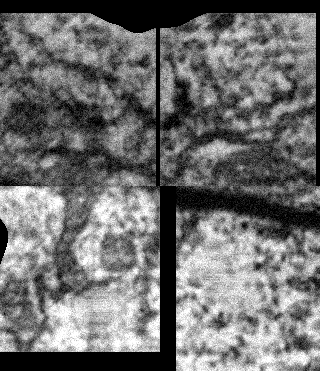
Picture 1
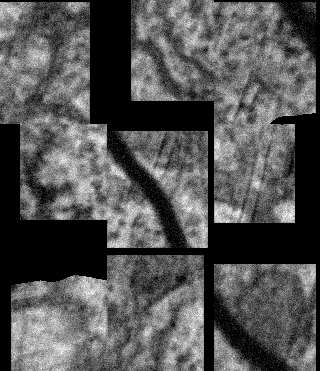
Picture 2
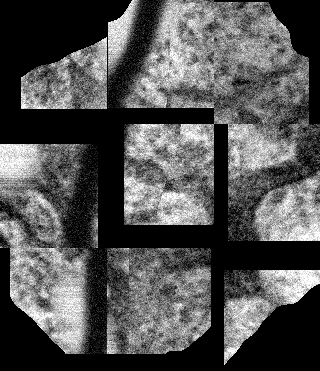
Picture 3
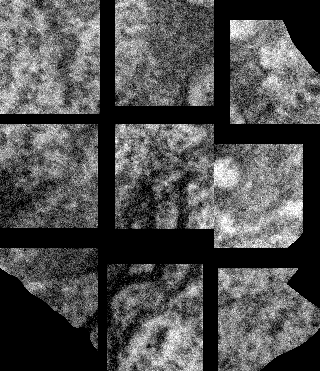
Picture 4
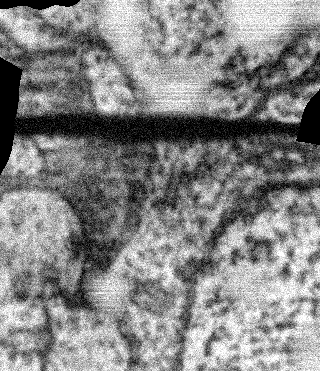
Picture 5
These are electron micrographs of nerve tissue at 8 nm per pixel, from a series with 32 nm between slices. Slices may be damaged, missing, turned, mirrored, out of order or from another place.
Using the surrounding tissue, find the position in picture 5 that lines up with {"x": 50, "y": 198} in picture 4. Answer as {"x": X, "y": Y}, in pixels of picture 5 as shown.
{"x": 307, "y": 174}

